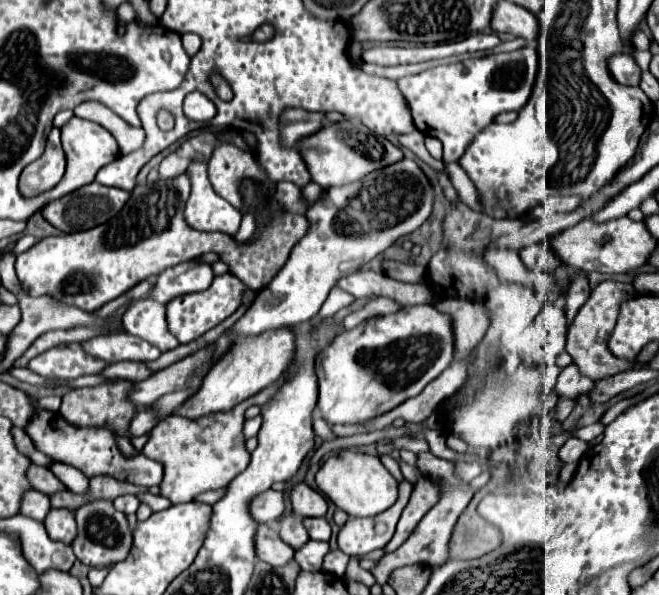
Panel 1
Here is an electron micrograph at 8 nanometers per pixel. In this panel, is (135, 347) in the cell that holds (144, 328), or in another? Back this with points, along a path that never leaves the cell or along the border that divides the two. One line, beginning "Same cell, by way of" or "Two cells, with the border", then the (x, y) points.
Two cells, with the border (126, 333), (150, 342), (153, 346), (159, 348), (162, 353)

